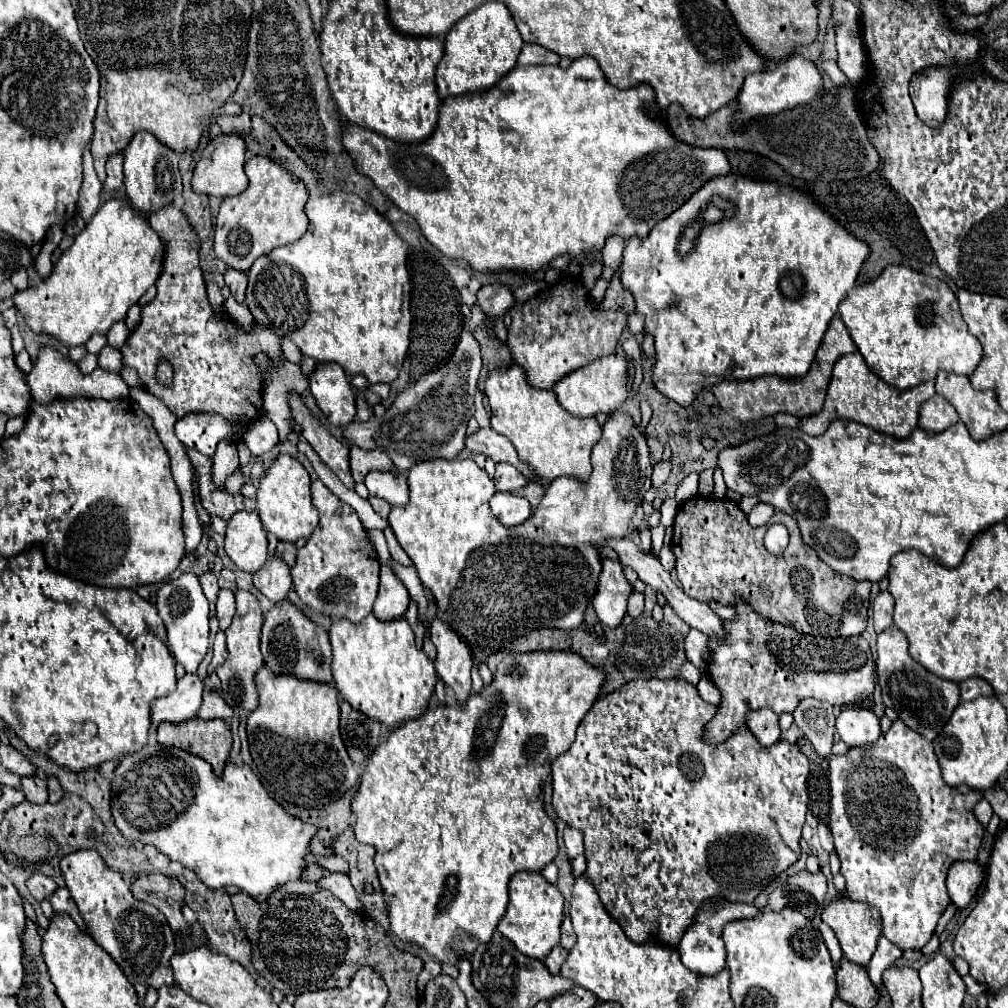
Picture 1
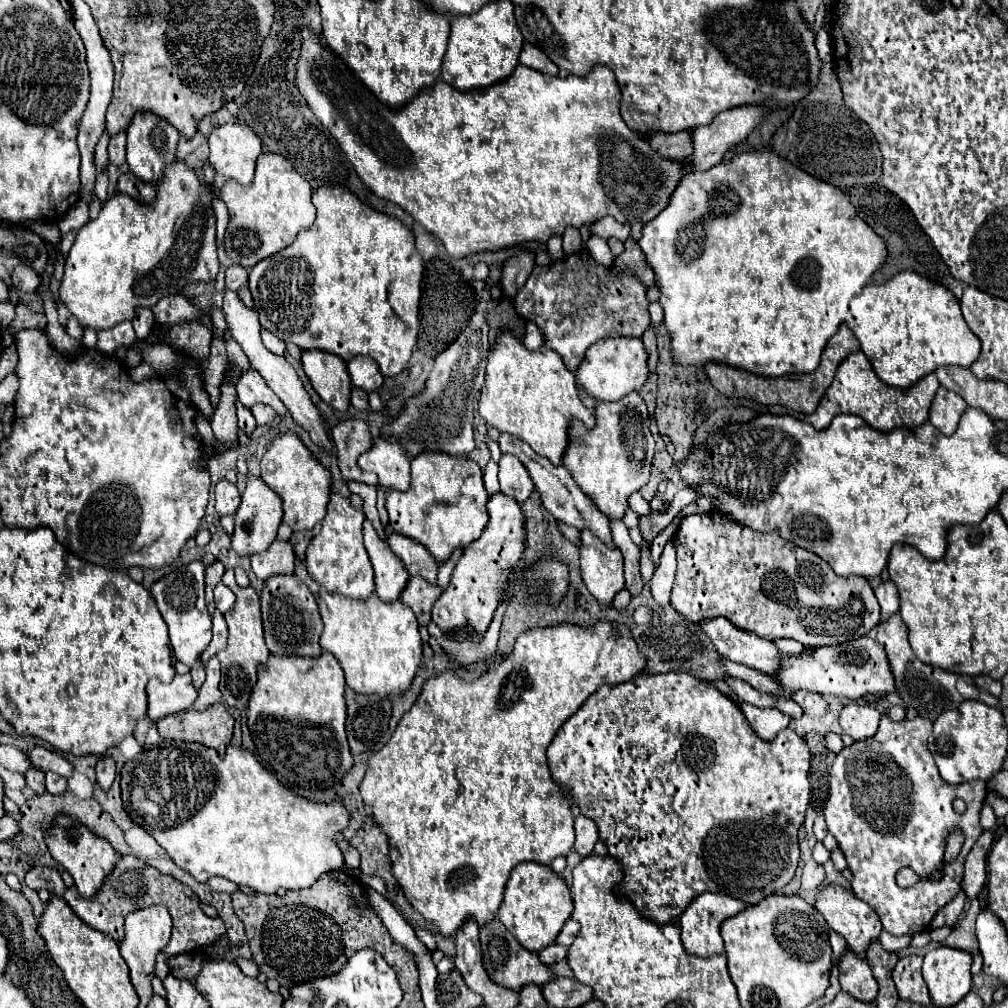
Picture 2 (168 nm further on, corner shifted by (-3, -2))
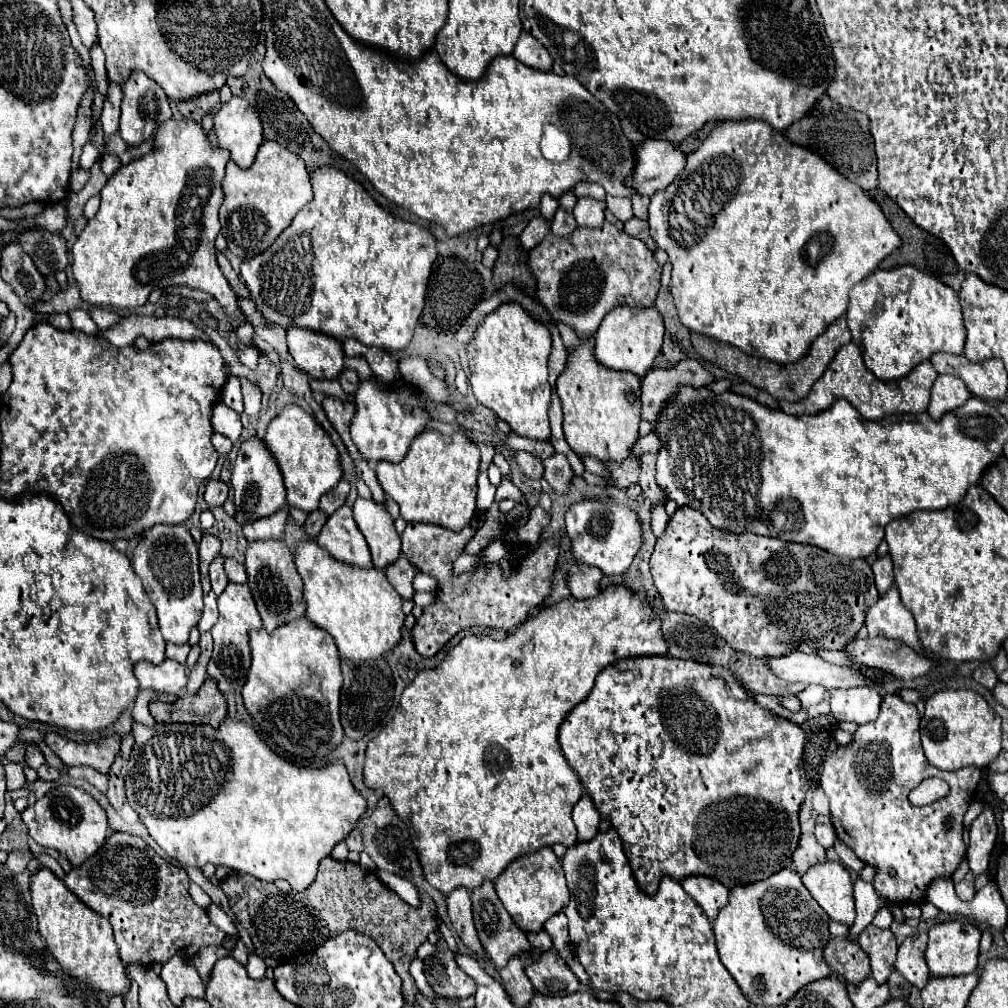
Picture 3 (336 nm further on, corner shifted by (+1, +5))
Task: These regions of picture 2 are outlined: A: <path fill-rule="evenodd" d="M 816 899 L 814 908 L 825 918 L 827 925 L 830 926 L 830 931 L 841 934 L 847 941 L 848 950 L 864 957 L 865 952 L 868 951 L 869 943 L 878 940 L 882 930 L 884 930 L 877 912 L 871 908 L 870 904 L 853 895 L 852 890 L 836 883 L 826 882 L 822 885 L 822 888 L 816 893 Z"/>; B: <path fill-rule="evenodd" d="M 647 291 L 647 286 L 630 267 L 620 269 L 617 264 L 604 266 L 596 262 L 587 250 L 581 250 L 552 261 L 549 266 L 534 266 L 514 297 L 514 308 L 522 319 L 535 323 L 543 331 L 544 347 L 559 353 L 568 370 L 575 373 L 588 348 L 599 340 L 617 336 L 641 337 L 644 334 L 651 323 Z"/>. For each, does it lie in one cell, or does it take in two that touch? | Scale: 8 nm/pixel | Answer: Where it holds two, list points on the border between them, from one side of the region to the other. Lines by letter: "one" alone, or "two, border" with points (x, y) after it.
A: one
B: one

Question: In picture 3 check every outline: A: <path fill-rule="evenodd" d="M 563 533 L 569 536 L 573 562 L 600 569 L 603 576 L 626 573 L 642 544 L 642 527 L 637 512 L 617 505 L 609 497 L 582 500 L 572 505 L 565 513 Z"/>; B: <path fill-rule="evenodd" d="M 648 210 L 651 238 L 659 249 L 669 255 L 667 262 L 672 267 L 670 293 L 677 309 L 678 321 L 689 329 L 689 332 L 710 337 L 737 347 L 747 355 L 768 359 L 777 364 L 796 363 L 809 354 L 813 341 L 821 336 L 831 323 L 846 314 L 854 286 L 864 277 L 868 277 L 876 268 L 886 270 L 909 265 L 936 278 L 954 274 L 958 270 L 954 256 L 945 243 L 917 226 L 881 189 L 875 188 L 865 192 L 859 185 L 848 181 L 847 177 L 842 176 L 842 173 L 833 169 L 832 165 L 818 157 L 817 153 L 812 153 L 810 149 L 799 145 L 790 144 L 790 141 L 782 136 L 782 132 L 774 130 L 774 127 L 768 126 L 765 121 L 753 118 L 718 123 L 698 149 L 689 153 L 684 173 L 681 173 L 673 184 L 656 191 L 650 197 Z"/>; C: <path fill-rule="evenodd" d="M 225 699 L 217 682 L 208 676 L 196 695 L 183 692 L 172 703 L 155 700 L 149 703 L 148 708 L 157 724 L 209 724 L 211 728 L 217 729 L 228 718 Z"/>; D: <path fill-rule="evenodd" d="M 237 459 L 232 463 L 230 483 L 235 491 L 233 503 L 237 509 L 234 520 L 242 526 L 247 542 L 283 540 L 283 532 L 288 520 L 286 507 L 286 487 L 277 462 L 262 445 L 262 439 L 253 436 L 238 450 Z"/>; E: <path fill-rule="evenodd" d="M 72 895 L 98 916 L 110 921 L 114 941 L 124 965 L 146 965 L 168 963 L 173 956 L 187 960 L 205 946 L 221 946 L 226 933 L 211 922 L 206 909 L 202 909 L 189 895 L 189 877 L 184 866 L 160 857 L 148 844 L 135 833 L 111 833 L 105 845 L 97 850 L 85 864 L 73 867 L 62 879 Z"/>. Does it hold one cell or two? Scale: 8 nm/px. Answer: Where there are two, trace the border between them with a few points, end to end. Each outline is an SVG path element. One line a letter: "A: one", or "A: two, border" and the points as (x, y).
A: one
B: two, border (868, 192), (868, 196), (900, 239), (900, 244), (877, 265), (878, 267)
C: one
D: two, border (285, 507), (269, 516), (253, 520), (242, 526)
E: one

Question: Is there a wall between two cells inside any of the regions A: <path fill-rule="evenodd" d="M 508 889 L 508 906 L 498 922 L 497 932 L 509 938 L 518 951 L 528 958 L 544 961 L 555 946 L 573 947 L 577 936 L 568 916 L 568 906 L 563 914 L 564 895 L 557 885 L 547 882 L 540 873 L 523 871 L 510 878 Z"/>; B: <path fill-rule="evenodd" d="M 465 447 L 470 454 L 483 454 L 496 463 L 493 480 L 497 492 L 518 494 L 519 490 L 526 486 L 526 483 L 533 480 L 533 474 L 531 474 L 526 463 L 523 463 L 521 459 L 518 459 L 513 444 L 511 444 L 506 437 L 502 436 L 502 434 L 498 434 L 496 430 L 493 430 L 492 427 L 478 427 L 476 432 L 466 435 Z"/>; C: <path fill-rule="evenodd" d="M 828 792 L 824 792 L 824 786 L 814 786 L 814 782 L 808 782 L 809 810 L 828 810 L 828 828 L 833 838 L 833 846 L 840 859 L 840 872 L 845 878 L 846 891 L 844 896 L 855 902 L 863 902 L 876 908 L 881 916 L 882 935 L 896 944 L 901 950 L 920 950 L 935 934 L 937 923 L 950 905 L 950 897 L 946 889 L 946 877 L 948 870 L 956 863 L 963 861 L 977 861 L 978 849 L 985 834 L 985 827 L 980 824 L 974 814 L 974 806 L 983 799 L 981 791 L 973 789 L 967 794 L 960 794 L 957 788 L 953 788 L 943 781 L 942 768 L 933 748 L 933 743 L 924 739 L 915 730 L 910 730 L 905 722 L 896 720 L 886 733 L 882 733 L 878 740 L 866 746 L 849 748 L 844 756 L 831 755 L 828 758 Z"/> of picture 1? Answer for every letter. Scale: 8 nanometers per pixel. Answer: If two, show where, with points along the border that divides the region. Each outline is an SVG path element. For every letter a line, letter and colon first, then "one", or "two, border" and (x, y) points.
A: two, border (563, 914), (560, 925), (561, 944)
B: two, border (496, 463), (509, 462), (513, 464), (528, 481)
C: one

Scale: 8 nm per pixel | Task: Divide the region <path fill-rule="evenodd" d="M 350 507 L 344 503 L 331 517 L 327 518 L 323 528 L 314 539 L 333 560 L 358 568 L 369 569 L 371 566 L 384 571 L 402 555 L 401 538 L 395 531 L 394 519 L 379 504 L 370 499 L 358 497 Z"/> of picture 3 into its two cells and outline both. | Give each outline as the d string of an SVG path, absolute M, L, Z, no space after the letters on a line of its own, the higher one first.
M358 497L352 506L357 528L369 546L373 566L385 572L402 555L402 542L395 531L394 519L391 519L384 505L375 502L373 498Z
M347 503L327 518L314 540L333 560L363 569L373 566L367 541L357 528L352 507Z

